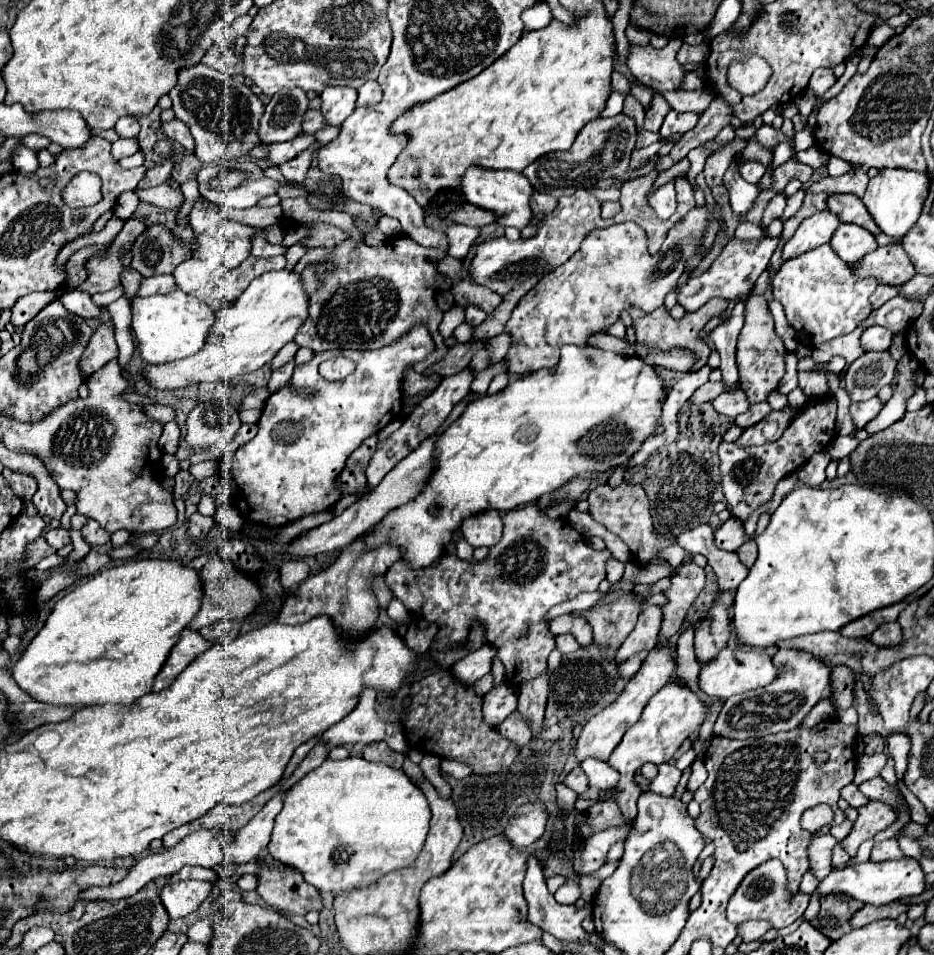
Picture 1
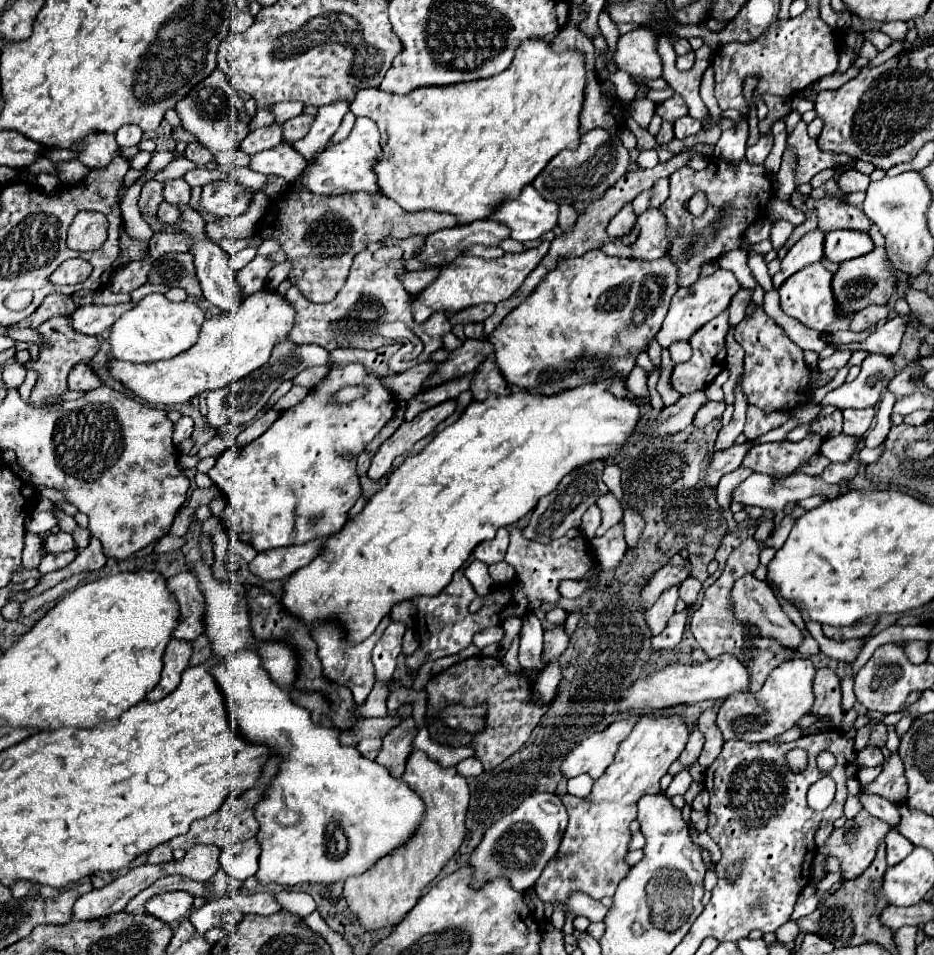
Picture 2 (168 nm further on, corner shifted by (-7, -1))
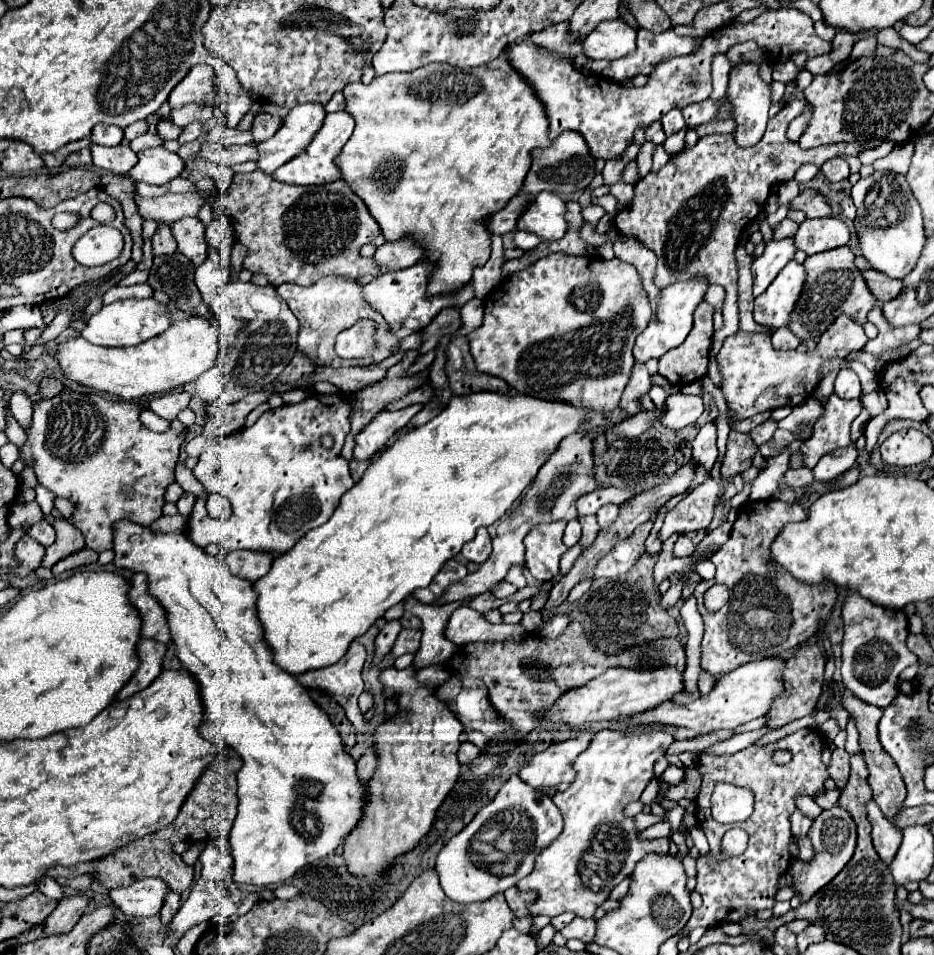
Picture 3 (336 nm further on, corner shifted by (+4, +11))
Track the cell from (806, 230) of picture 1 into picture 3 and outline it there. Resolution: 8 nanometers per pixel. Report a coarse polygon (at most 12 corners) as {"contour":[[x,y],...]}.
{"contour":[[793,237],[771,241],[753,261],[753,295],[761,295],[793,259]]}

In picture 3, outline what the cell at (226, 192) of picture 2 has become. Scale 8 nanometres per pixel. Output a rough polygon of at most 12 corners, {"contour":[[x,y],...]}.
{"contour":[[201,193],[145,199],[135,195],[143,219],[175,223],[197,217],[209,199]]}

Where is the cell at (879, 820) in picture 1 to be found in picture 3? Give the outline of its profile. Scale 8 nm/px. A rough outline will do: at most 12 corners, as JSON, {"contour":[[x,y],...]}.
{"contour":[[839,805],[809,829],[811,863],[793,863],[807,901],[853,857],[857,825]]}

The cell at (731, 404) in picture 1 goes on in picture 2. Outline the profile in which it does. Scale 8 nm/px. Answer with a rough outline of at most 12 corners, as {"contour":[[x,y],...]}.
{"contour":[[706,401],[694,415],[694,427],[702,429],[722,417],[724,401]]}

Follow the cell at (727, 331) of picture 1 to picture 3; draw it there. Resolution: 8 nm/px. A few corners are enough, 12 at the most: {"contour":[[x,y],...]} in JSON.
{"contour":[[703,425],[693,441],[697,477],[691,487],[707,479],[717,459],[717,425]]}

